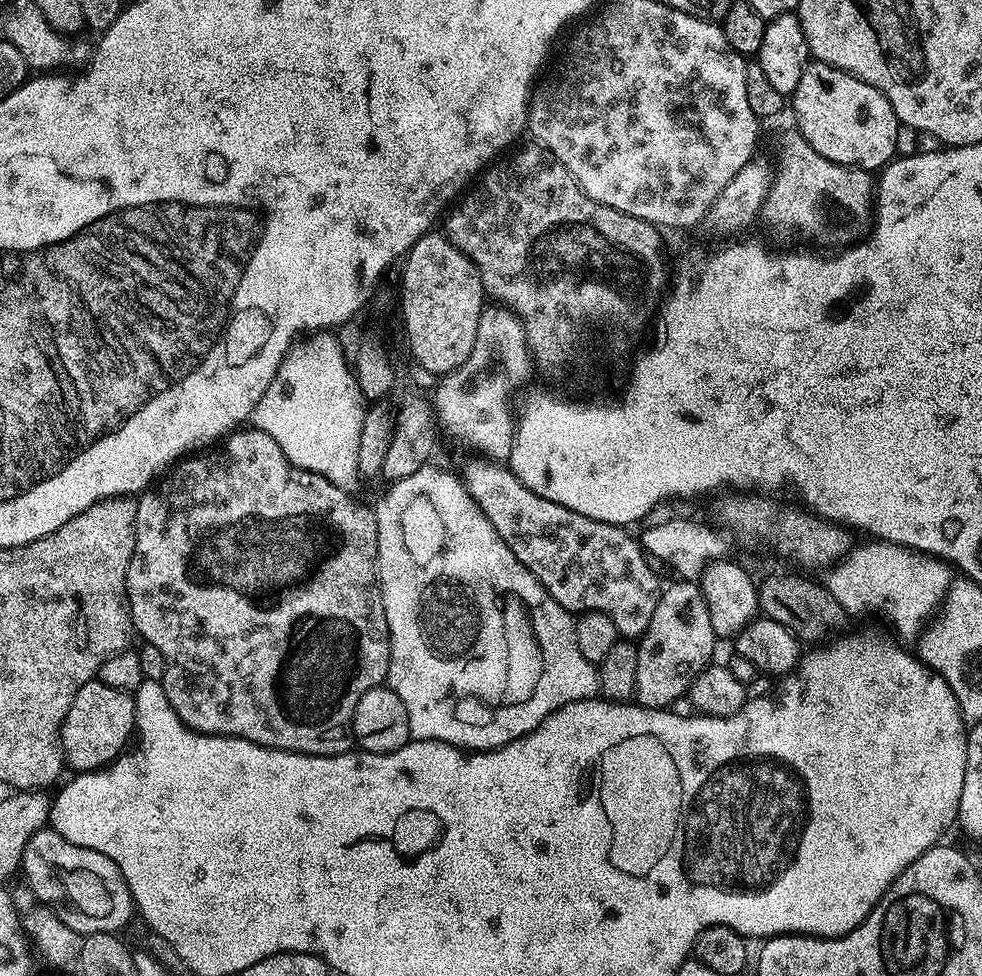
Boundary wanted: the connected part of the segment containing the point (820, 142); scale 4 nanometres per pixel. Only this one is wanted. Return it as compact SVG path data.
M808 63L806 70L802 70L798 90L790 97L790 108L796 111L799 135L830 162L880 170L897 155L896 143L900 140L902 125L890 102L877 88L840 68Z

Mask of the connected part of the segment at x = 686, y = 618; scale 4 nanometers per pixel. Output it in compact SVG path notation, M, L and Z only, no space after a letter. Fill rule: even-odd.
M680 580L663 589L660 601L654 610L654 618L650 618L650 626L636 644L638 654L638 682L635 699L646 708L671 709L676 699L682 699L691 689L692 684L713 663L712 655L716 652L718 638L714 634L714 626L710 626L710 610L706 606L706 598L699 583Z

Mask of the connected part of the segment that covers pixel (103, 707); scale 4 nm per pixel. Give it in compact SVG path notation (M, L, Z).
M99 678L86 682L60 727L60 745L64 751L64 763L73 773L95 772L97 768L112 763L129 747L136 726L136 702L129 693L106 686Z

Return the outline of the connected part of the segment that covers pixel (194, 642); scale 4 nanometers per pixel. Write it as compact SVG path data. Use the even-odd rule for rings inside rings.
M248 426L243 430L237 430L227 437L220 447L212 450L217 450L217 452L212 452L209 456L192 454L187 458L181 459L163 477L163 479L165 478L164 481L161 479L159 482L153 483L147 490L139 493L136 500L138 518L136 519L134 554L130 558L130 570L126 570L128 609L132 615L133 629L138 633L138 636L141 636L139 639L143 643L153 644L154 646L158 646L158 650L162 650L162 658L166 658L166 674L162 681L164 693L174 710L174 714L178 714L178 718L182 718L184 725L192 729L192 731L205 732L208 736L237 736L243 740L261 744L267 748L277 748L278 750L286 750L287 752L301 752L307 756L337 756L343 752L351 752L354 748L354 741L350 729L352 727L352 719L354 718L354 710L358 706L358 698L362 698L362 694L366 694L366 690L374 690L381 687L387 681L388 667L390 666L390 638L388 637L388 627L386 626L386 610L382 606L382 598L380 597L378 569L376 566L378 526L376 525L375 511L369 505L367 508L366 505L359 504L354 497L348 496L352 494L349 494L343 488L334 486L325 476L319 476L310 470L294 466L288 461L286 454L282 454L278 442L274 442L274 438L270 438L270 434L266 434L261 428Z

